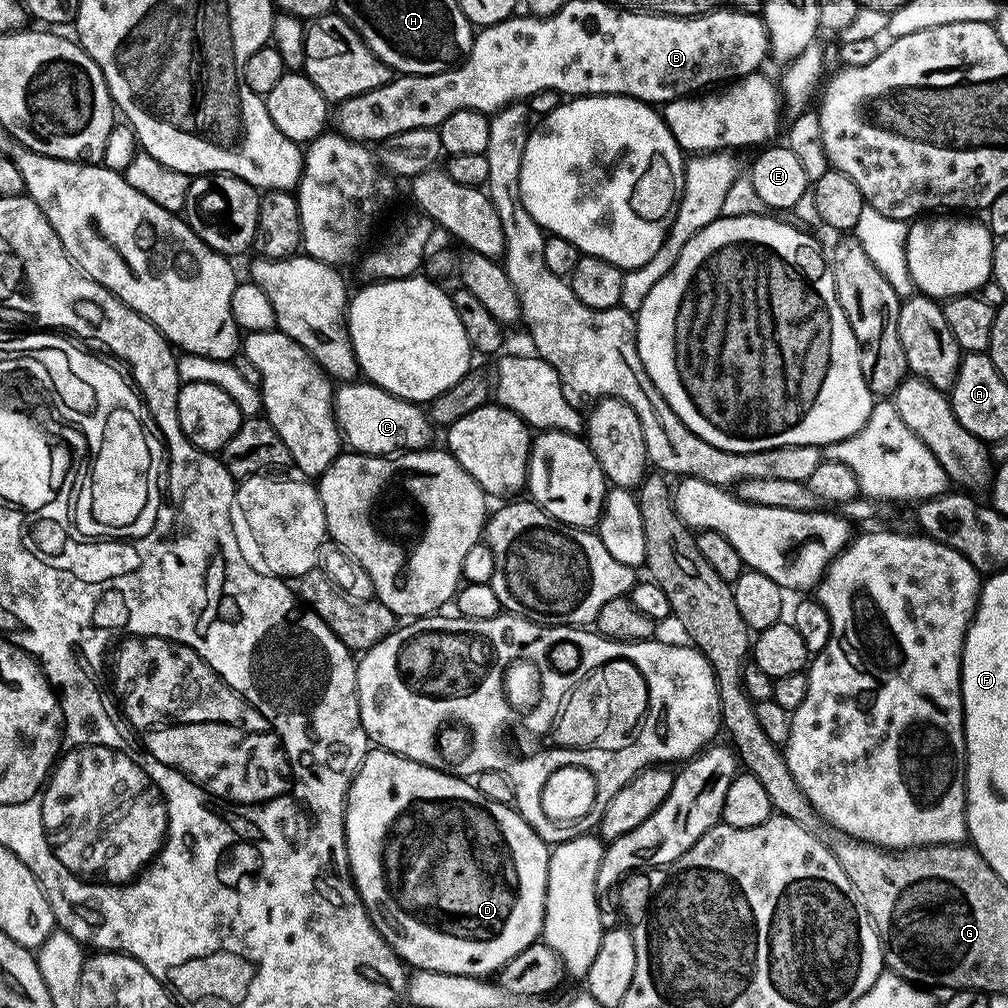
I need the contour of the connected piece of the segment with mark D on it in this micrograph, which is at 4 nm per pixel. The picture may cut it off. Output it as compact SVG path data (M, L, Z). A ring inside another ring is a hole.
M373 747L365 754L364 761L348 788L348 802L344 809L344 837L348 847L348 866L352 870L352 882L356 886L356 892L360 895L373 926L405 965L425 972L488 978L491 977L491 972L499 973L519 952L526 950L526 946L541 939L550 848L515 809L492 802L491 798L483 796L472 782L471 779L454 776L451 772L442 772L439 768L429 768L427 764L419 764L384 748Z

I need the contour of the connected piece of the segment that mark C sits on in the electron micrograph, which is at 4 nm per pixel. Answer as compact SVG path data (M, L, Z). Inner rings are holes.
M344 382L335 389L334 411L343 443L365 456L391 456L429 447L433 425L419 403L391 396L371 382Z

